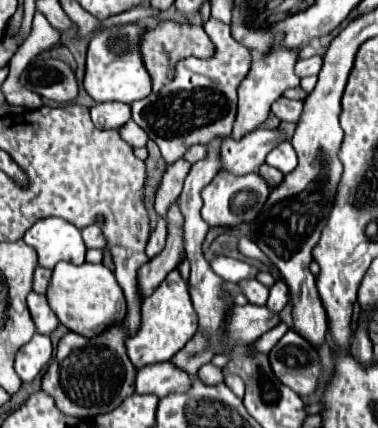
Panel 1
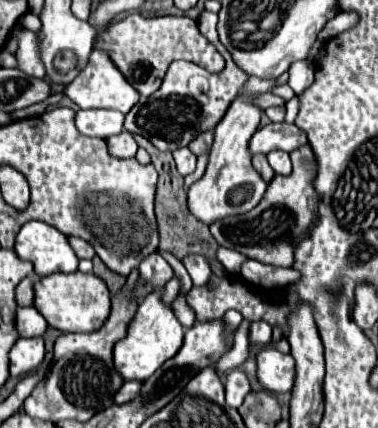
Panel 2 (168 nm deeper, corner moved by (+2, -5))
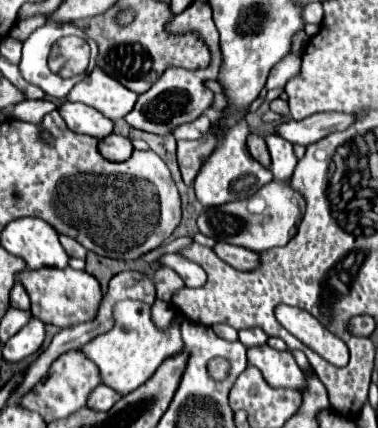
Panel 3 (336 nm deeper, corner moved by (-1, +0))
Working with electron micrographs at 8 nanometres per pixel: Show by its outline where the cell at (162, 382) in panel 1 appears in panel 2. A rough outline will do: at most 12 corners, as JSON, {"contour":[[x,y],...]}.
{"contour":[[125,382],[113,396],[115,404],[129,402],[139,394],[141,382]]}

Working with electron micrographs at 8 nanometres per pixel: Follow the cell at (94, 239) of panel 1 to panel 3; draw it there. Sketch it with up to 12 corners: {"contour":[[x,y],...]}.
{"contour":[[60,235],[60,243],[70,257],[86,259],[88,249],[78,241]]}

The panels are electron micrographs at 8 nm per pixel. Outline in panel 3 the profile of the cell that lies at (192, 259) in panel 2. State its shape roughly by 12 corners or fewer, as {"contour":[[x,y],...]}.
{"contour":[[180,253],[162,255],[160,263],[172,267],[186,287],[202,287],[206,279],[198,263]]}

